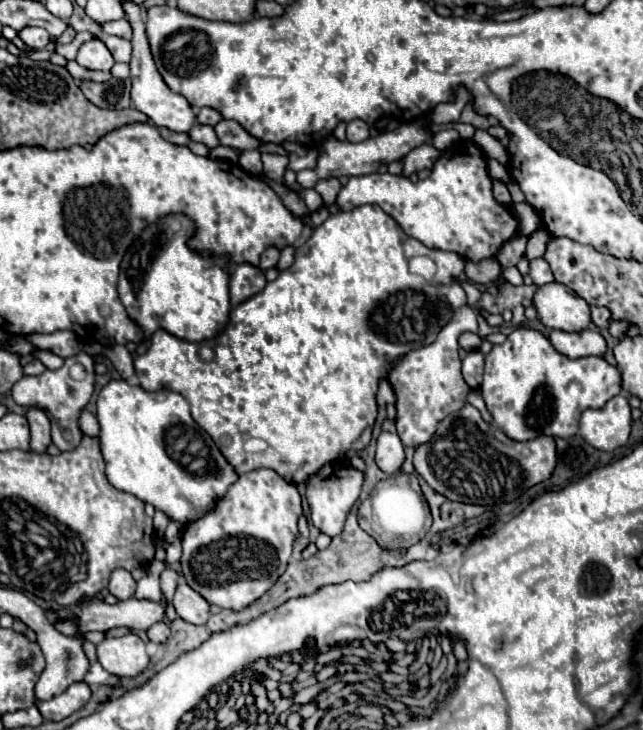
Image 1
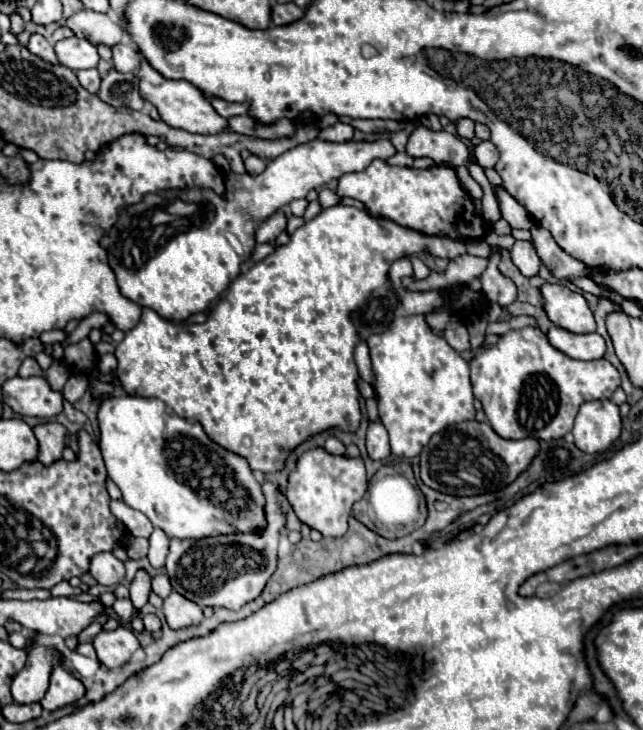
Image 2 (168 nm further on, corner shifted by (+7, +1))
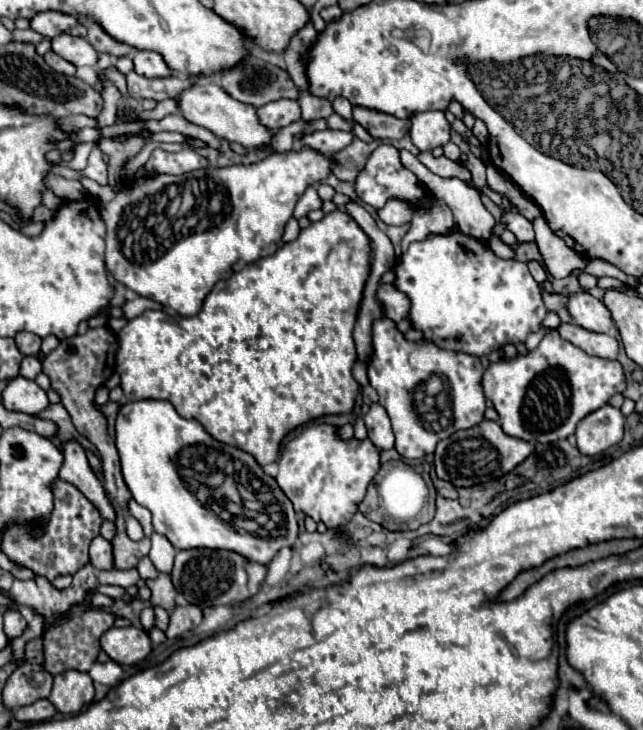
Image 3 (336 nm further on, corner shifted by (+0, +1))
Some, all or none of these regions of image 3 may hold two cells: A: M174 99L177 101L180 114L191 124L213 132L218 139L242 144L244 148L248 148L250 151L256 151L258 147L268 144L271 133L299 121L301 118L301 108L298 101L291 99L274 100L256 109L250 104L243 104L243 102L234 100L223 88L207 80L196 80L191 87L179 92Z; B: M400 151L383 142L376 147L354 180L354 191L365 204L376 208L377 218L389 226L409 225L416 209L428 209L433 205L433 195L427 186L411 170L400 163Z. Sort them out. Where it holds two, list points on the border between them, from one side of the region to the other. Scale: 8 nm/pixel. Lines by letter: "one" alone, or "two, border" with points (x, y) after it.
A: two, border (256, 109), (255, 113), (258, 121), (272, 132)
B: two, border (415, 209), (405, 201), (391, 198), (377, 210)

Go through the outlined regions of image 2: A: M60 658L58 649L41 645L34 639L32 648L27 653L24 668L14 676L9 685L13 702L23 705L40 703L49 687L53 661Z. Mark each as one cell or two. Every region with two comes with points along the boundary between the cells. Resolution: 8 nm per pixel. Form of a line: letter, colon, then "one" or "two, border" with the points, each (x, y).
A: one

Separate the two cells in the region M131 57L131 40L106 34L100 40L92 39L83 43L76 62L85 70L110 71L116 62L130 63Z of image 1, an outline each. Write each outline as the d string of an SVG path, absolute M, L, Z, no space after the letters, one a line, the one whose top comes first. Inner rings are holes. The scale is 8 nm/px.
M106 34L101 40L103 40L107 49L112 53L115 62L130 63L132 57L131 40L108 34Z
M92 39L83 43L77 53L76 62L85 70L98 71L110 71L116 63L101 39Z

